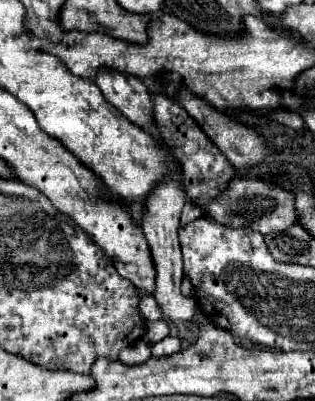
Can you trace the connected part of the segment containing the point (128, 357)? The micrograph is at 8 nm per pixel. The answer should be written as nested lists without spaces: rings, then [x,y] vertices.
[[[138,341],[132,347],[126,347],[120,351],[120,361],[126,365],[138,365],[144,363],[150,357],[150,345],[144,341]]]

